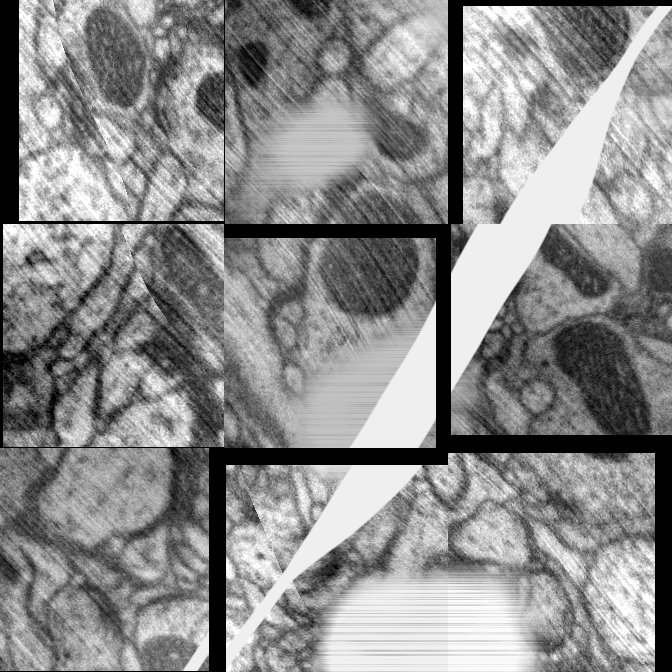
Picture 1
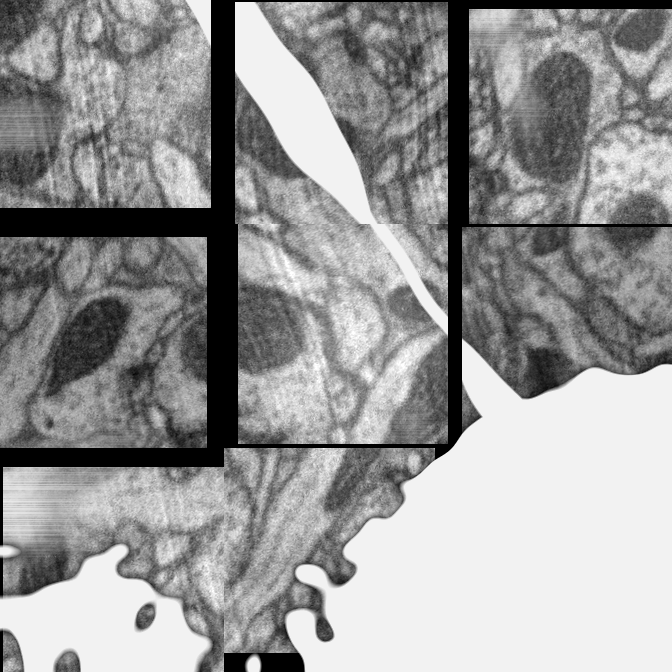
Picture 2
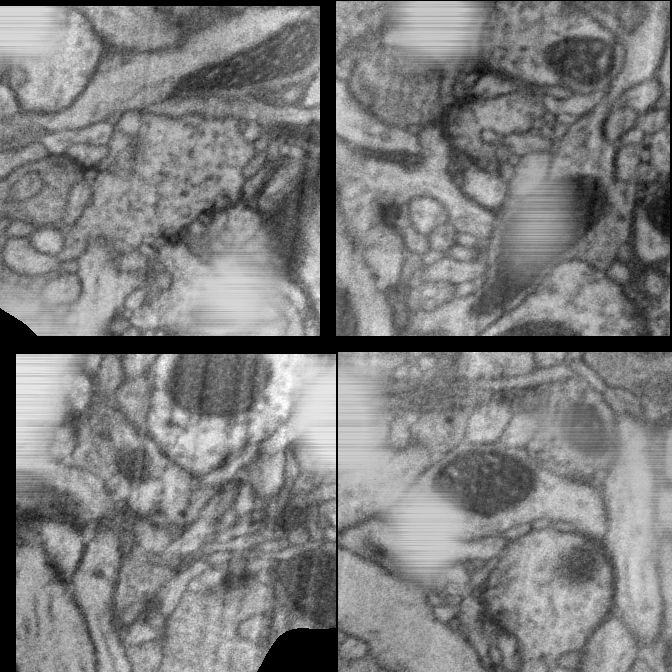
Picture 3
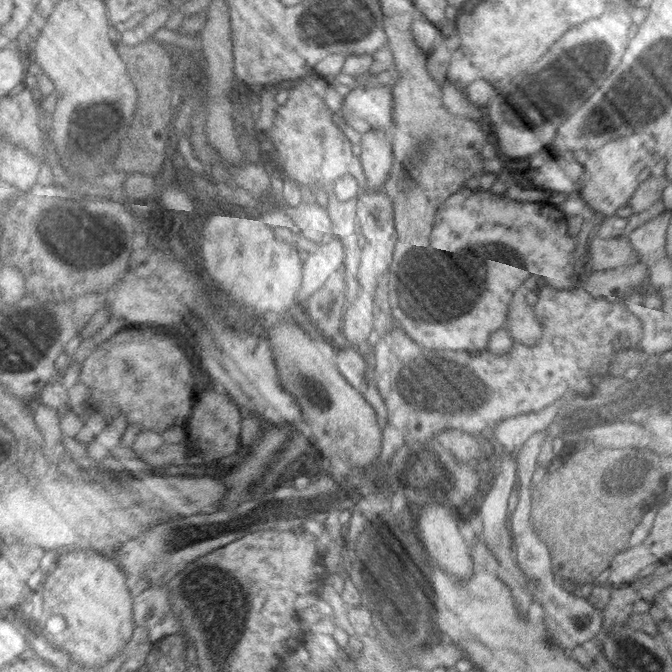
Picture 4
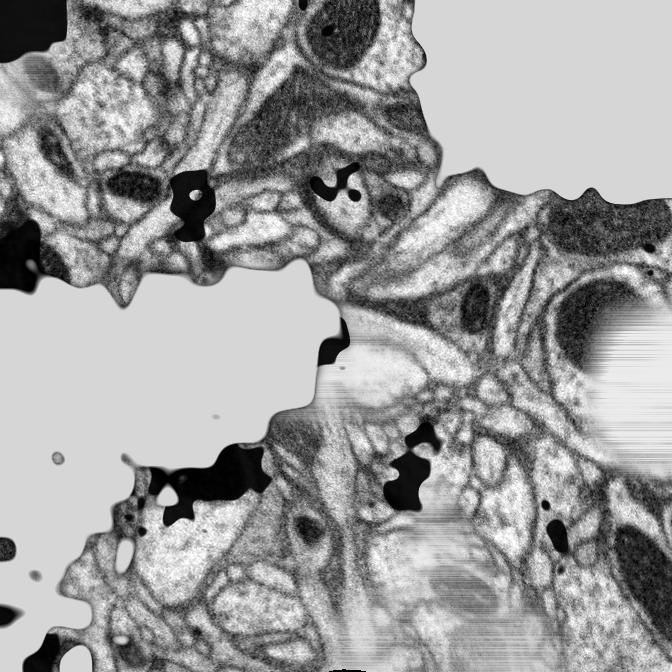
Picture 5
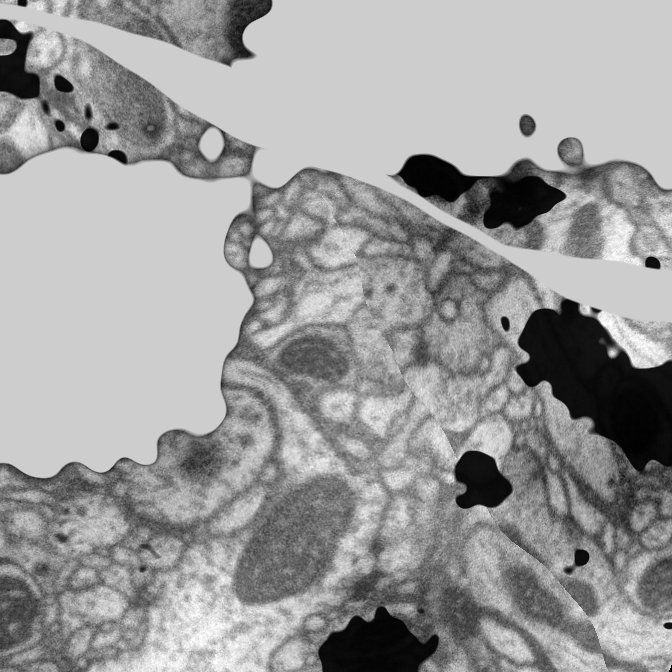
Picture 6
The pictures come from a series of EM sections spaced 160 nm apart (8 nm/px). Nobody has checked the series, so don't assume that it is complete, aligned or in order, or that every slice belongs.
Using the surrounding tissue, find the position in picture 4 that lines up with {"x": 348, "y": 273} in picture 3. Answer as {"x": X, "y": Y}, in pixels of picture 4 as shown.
{"x": 277, "y": 323}

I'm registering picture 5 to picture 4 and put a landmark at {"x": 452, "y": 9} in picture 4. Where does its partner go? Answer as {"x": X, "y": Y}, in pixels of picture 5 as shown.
{"x": 562, "y": 649}

